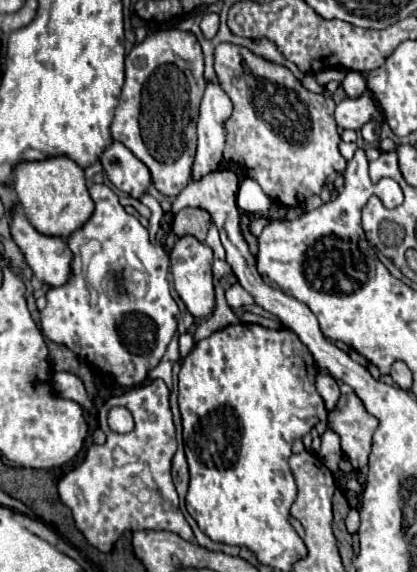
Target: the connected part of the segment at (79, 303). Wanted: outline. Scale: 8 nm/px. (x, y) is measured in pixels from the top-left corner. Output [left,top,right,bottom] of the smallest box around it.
[40,184,180,386]

